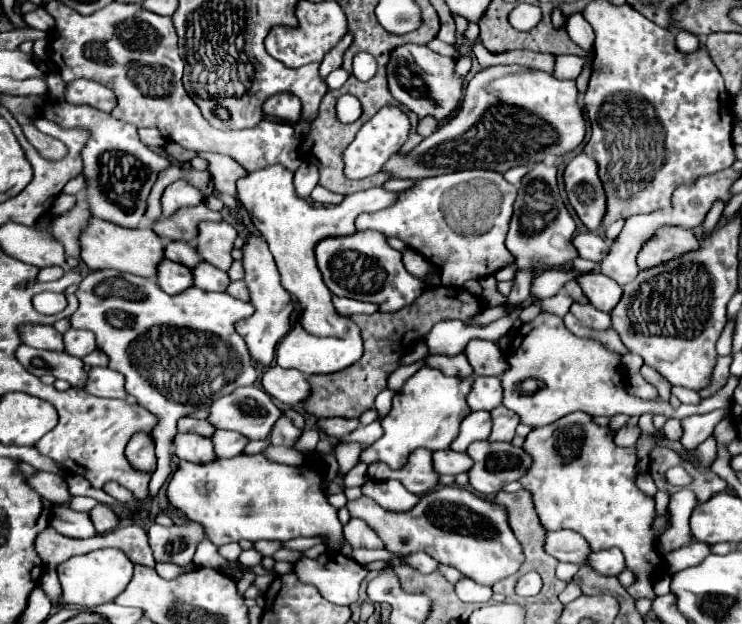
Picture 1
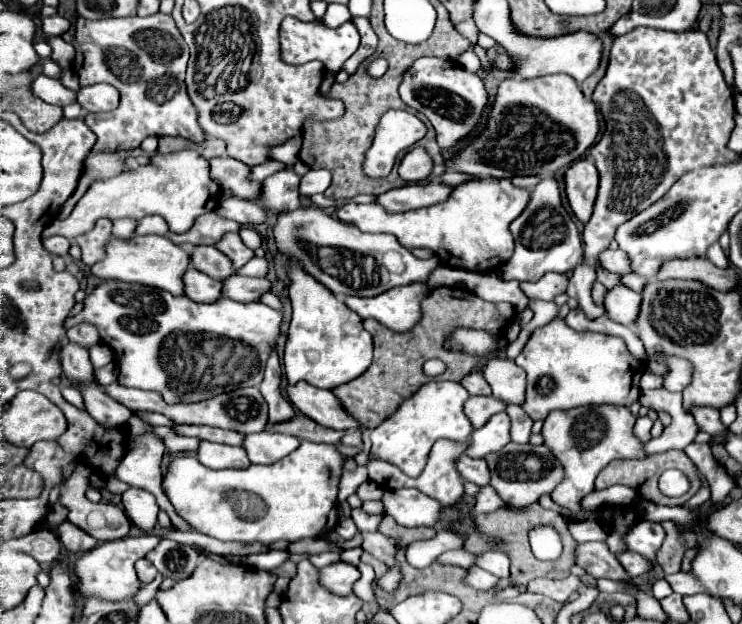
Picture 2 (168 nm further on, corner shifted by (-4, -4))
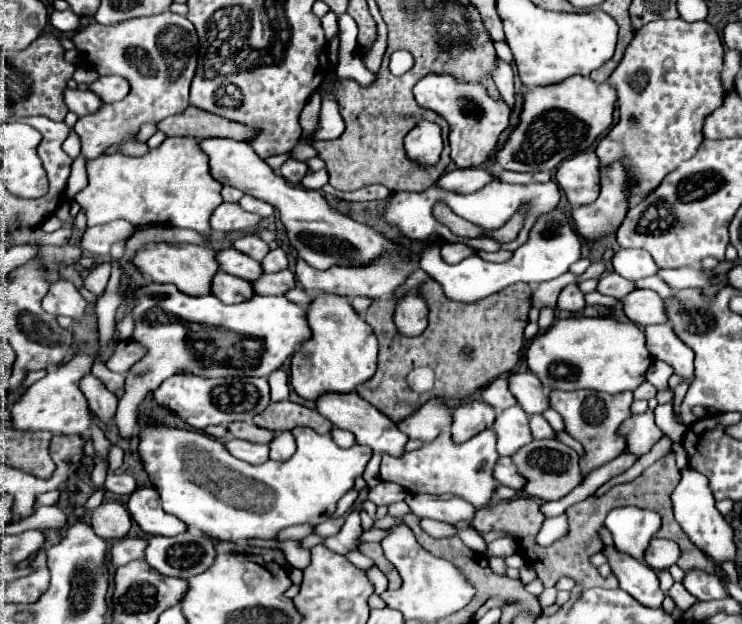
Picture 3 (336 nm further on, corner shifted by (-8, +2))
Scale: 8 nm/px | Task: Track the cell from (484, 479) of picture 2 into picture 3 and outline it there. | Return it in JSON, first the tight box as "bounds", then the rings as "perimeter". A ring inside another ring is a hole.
{"bounds":[494,457,524,491],"perimeter":[[[500,457],[500,459],[496,461],[494,477],[496,477],[498,483],[502,483],[502,485],[506,485],[506,487],[512,487],[512,489],[516,489],[516,491],[520,491],[522,485],[524,485],[524,479],[516,473],[516,467],[514,467],[514,463],[512,463],[510,457]]]}

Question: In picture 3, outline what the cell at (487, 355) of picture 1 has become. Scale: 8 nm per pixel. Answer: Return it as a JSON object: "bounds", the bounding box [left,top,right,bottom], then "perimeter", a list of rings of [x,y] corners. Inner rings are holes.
{"bounds":[508,373,548,415],"perimeter":[[[512,373],[508,377],[508,385],[510,393],[516,397],[516,401],[528,415],[542,413],[548,407],[548,397],[534,373]]]}

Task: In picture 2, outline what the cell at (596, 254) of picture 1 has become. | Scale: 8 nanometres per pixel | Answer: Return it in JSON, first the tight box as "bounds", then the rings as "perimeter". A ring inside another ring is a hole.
{"bounds":[600,249,632,275],"perimeter":[[[606,249],[606,251],[602,251],[602,253],[600,253],[600,263],[602,263],[602,267],[608,269],[610,273],[626,275],[626,273],[632,271],[632,269],[630,269],[630,259],[628,259],[628,255],[626,255],[624,251],[620,251],[620,249],[616,249],[616,251]]]}

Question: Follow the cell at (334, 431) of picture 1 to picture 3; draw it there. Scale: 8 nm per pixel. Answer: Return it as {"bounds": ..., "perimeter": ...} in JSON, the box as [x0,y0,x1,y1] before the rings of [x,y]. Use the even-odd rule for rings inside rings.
{"bounds":[254,401,332,435],"perimeter":[[[280,401],[280,403],[270,403],[266,411],[256,415],[254,423],[258,427],[270,429],[270,431],[292,431],[294,427],[310,427],[316,433],[328,435],[332,431],[332,423],[318,415],[314,409],[308,409],[304,405],[292,403],[292,401]]]}

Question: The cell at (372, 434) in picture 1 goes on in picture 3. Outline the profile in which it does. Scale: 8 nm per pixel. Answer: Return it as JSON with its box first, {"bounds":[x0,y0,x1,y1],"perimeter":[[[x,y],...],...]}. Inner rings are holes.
{"bounds":[332,427,354,447],"perimeter":[[[338,427],[332,429],[332,439],[334,439],[334,443],[340,445],[340,447],[352,447],[352,445],[354,445],[354,435],[352,435],[350,431],[342,431],[342,429],[338,429]]]}

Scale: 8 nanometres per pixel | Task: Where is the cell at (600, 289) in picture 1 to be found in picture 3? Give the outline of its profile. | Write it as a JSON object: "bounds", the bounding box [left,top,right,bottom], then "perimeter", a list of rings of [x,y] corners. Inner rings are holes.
{"bounds":[622,289,664,325],"perimeter":[[[634,289],[628,293],[628,297],[622,299],[624,313],[630,321],[636,325],[650,325],[650,323],[664,323],[664,301],[658,297],[658,293],[650,289]]]}

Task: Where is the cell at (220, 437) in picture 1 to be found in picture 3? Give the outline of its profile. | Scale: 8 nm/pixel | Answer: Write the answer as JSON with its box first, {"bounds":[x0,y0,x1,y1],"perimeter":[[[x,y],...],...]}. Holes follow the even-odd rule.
{"bounds":[268,431,296,461],"perimeter":[[[280,431],[274,435],[274,439],[268,443],[270,447],[270,459],[274,461],[286,461],[296,451],[294,437],[290,431]]]}

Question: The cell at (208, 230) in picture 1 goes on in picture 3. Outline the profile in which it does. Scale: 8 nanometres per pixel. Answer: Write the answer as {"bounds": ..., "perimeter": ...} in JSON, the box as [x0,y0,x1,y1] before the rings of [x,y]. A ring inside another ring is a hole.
{"bounds":[232,235,270,261],"perimeter":[[[256,235],[238,237],[238,239],[232,243],[232,247],[238,249],[238,251],[242,251],[242,253],[246,253],[246,255],[250,255],[250,257],[256,259],[256,261],[262,261],[262,257],[270,251],[268,245],[266,245],[260,237],[256,237]]]}

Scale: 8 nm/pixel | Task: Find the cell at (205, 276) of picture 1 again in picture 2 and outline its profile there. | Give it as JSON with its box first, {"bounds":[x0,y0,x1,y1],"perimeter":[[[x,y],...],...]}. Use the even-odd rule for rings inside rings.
{"bounds":[222,275,272,303],"perimeter":[[[232,275],[232,279],[224,279],[222,283],[224,283],[224,295],[240,303],[258,301],[260,295],[272,289],[272,283],[268,279],[242,277],[242,275]]]}

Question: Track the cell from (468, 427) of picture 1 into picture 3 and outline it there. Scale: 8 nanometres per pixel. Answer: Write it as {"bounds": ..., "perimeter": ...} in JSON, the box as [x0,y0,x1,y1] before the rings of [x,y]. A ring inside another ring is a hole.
{"bounds":[492,405,532,455],"perimeter":[[[512,405],[504,409],[504,413],[498,413],[492,429],[498,437],[496,449],[500,455],[512,455],[522,445],[532,441],[532,435],[528,429],[528,415],[520,405]]]}

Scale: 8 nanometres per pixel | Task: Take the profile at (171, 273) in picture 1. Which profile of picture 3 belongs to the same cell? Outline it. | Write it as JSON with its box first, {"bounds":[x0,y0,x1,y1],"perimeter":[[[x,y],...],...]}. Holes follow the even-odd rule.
{"bounds":[212,271,254,303],"perimeter":[[[218,271],[212,279],[212,295],[216,295],[222,303],[240,303],[250,299],[254,291],[248,281]]]}

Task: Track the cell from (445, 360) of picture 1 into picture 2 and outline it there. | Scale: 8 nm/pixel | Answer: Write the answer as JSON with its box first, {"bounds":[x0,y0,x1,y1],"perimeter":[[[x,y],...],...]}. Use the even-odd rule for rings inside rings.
{"bounds":[460,371,492,395],"perimeter":[[[474,371],[474,373],[466,375],[460,383],[462,383],[462,387],[464,387],[470,395],[492,395],[490,385],[484,381],[484,377],[482,377],[480,371]]]}

